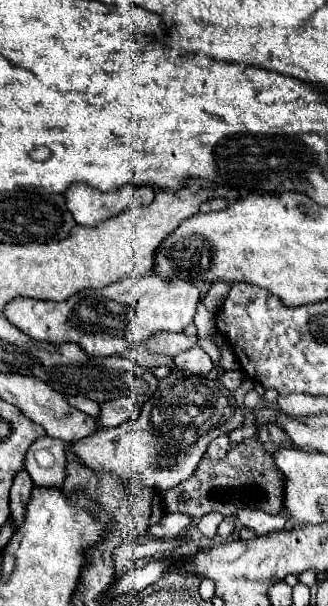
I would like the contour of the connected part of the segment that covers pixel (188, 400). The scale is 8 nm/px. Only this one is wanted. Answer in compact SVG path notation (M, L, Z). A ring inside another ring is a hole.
M172 373L158 383L154 397L150 397L150 401L144 403L144 409L136 419L130 419L110 429L100 429L92 437L86 437L70 445L70 451L76 453L76 457L90 469L108 469L116 473L124 485L138 483L164 493L178 485L178 481L184 481L186 477L190 477L190 473L194 473L196 465L206 453L206 445L212 439L244 425L244 409L236 405L232 395L226 393L230 391L222 391L222 385L218 385L218 381L212 377Z

